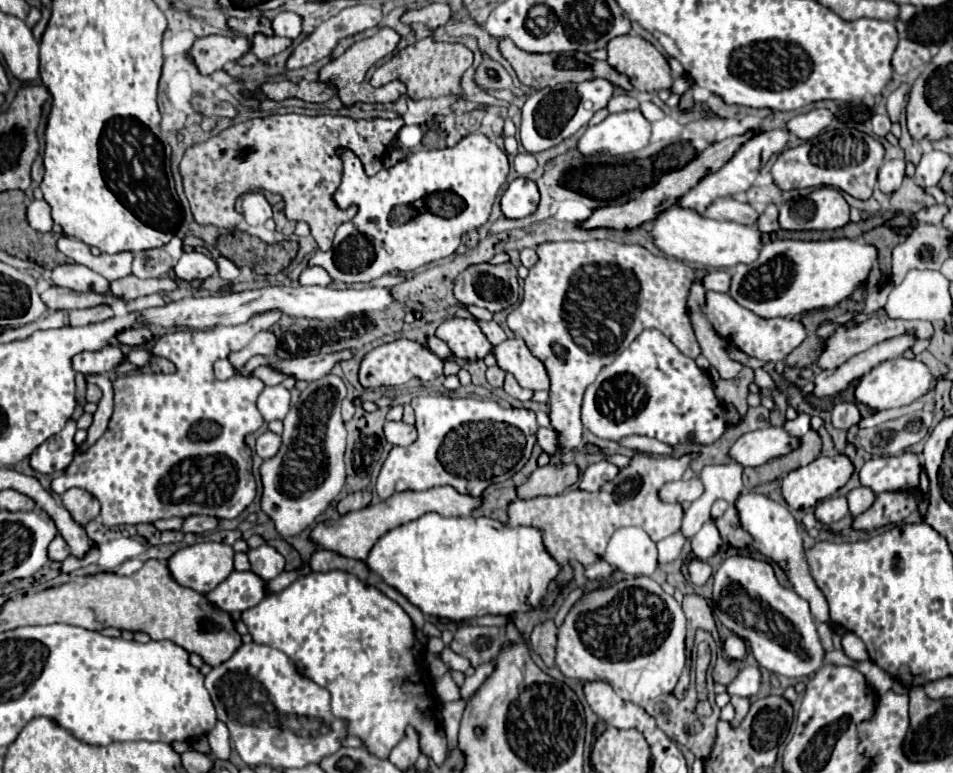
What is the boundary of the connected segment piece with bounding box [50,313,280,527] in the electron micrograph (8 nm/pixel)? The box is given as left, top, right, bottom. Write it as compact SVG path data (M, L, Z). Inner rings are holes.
M262 313L244 325L214 327L208 331L174 331L160 337L152 351L170 359L176 365L176 373L136 373L130 377L118 377L112 383L114 413L106 433L84 453L74 453L72 465L52 479L52 491L62 495L64 491L78 487L92 493L102 505L100 517L106 527L154 523L166 517L190 515L212 515L218 519L238 517L256 497L252 451L246 447L244 437L258 431L264 423L256 409L256 399L264 389L264 383L256 377L242 375L232 377L232 381L218 381L212 373L212 365L218 359L228 357L232 349L246 347L256 333L266 331L278 319L280 313Z

